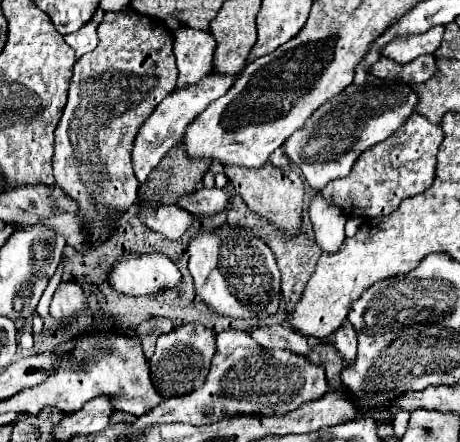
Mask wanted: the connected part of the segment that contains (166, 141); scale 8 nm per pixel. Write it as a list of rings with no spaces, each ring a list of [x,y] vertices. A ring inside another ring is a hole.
[[[214,71],[214,75],[208,75],[208,79],[204,79],[204,83],[198,83],[196,87],[186,87],[184,91],[174,91],[170,93],[164,101],[158,103],[158,107],[152,111],[152,115],[148,117],[148,121],[144,121],[144,125],[140,127],[136,139],[134,139],[134,149],[132,149],[132,167],[136,173],[136,179],[140,183],[146,181],[146,177],[150,175],[150,171],[160,163],[160,159],[180,141],[180,135],[184,133],[184,127],[200,113],[204,111],[204,107],[208,107],[208,103],[216,101],[218,97],[222,97],[234,83],[236,77],[222,77]]]

